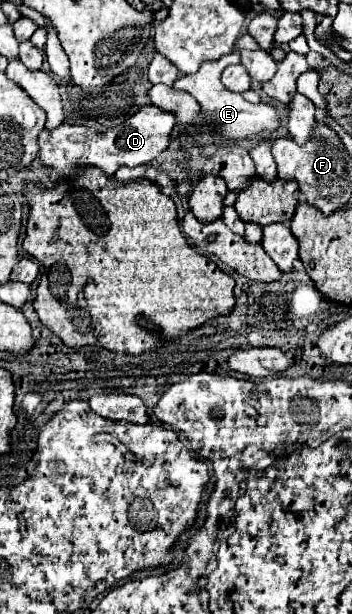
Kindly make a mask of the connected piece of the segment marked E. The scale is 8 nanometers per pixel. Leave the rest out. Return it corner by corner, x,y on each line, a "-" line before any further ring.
232,52
232,54
226,54
222,56
220,60
214,60
214,62
204,62
198,72
194,74
186,74
186,76
180,76
176,78
176,82
172,84
176,90
184,90
188,94
192,94
198,104
202,106
204,110
204,118
206,118
206,124
218,134
218,136
224,136
224,138
216,138
218,142
224,142
224,140
238,140
238,138
248,138
248,136
254,136
262,130
276,130
278,128
278,122
280,122
280,114
276,108
268,106
268,104
250,104
246,102
240,94
236,92
230,92
224,88
224,84
220,82
220,74
226,66
230,64
238,64
240,62
240,56
238,52

